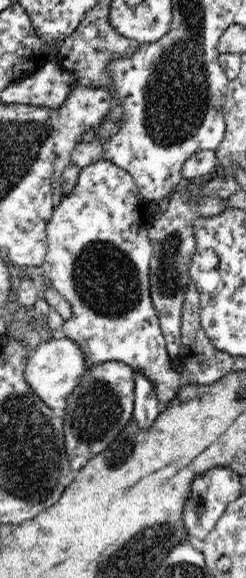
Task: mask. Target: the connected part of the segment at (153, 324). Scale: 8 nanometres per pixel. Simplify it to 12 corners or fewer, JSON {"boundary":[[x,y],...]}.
{"boundary":[[81,169],[42,268],[93,364],[163,407],[183,381],[150,294],[154,220],[131,173]]}

